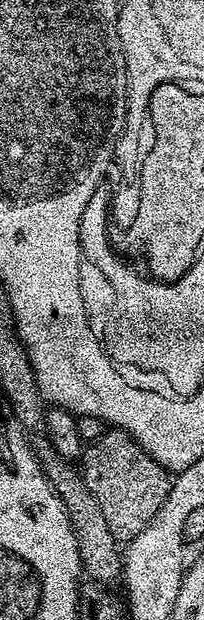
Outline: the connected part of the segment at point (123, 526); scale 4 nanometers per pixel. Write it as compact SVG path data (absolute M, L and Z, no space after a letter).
M116 428L106 429L99 440L84 447L80 462L80 474L91 490L91 495L95 496L95 501L107 520L107 527L118 543L125 544L130 538L139 536L139 532L143 532L143 528L151 524L163 500L167 500L170 475L127 432Z

